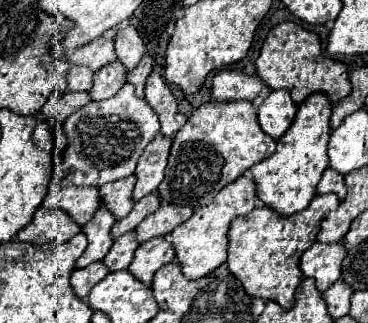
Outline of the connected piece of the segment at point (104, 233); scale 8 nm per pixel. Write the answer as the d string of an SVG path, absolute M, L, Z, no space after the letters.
M99 207L99 211L95 213L95 219L81 227L89 239L89 245L87 245L87 251L77 259L77 263L75 263L77 269L87 267L93 261L101 261L109 253L109 249L113 245L111 227L115 225L115 221L117 219L111 217L111 211L107 211L105 207Z

